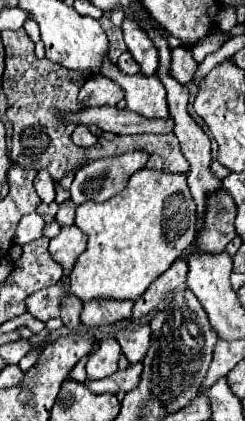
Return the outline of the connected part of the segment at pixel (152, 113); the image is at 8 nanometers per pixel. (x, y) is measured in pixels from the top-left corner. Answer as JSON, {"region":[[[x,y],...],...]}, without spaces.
{"region":[[[103,59],[101,63],[101,75],[109,77],[125,91],[127,107],[147,119],[167,119],[167,99],[165,99],[165,87],[161,81],[157,81],[157,75],[145,77],[143,73],[137,75],[125,75],[121,73],[111,61]]]}

